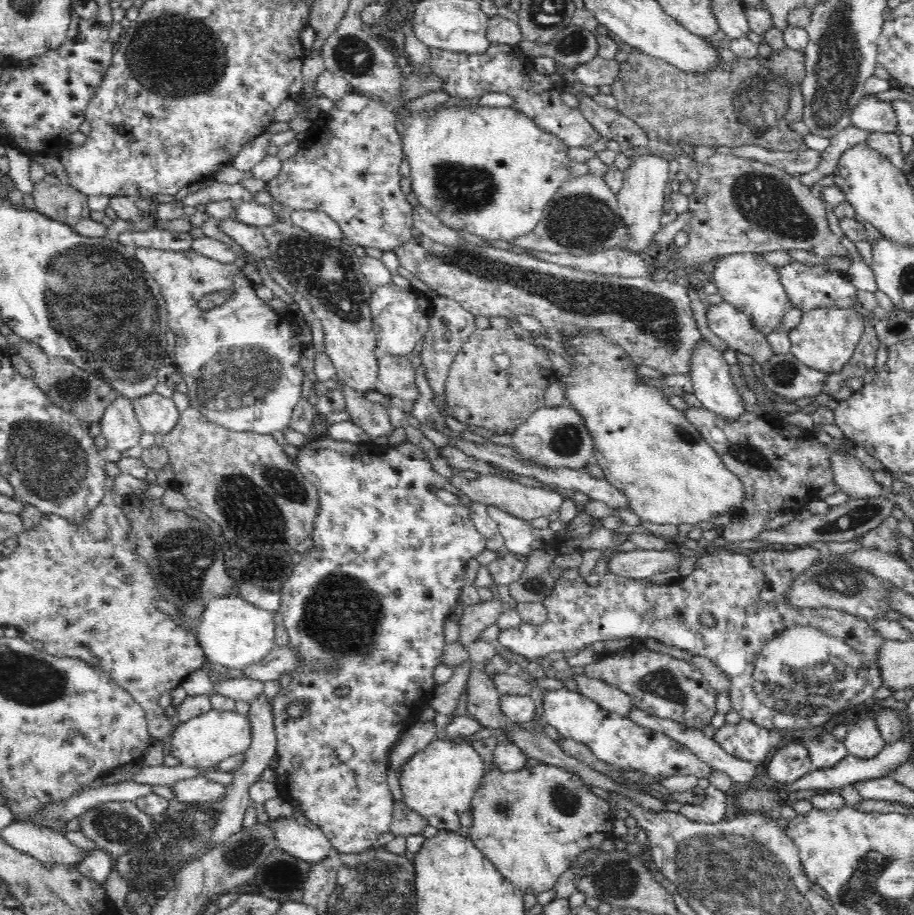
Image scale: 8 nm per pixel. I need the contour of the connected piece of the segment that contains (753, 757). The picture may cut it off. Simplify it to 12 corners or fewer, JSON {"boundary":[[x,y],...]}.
{"boundary":[[744,718],[726,721],[713,740],[729,754],[762,763],[788,732],[766,731]]}

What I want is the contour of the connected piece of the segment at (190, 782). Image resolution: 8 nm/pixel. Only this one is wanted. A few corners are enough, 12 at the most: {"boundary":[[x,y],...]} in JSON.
{"boundary":[[196,776],[170,787],[178,803],[222,800],[226,786]]}

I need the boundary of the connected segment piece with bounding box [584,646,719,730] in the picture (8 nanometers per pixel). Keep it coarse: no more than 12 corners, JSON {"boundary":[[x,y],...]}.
{"boundary":[[628,646],[584,674],[651,718],[703,730],[719,692],[692,662]]}

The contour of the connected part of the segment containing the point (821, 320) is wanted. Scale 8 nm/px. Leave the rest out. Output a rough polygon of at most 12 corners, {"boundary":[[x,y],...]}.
{"boundary":[[818,306],[789,332],[790,353],[830,374],[851,358],[865,322]]}

